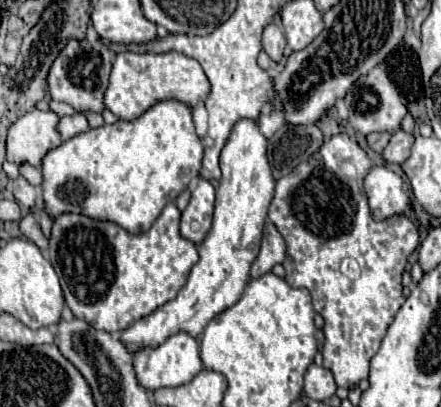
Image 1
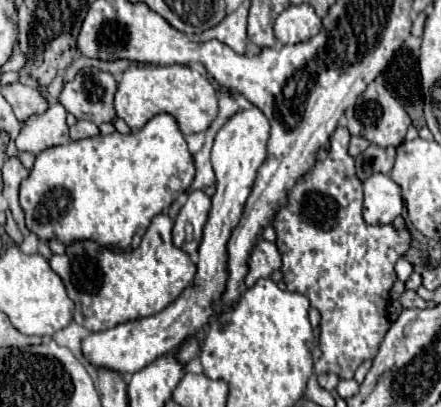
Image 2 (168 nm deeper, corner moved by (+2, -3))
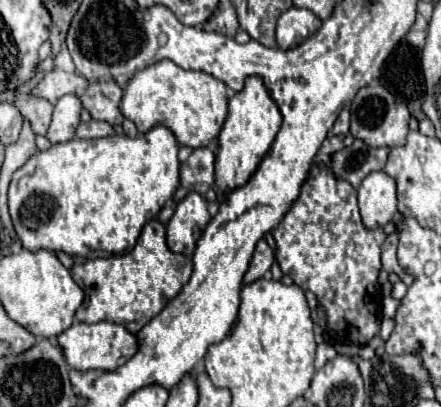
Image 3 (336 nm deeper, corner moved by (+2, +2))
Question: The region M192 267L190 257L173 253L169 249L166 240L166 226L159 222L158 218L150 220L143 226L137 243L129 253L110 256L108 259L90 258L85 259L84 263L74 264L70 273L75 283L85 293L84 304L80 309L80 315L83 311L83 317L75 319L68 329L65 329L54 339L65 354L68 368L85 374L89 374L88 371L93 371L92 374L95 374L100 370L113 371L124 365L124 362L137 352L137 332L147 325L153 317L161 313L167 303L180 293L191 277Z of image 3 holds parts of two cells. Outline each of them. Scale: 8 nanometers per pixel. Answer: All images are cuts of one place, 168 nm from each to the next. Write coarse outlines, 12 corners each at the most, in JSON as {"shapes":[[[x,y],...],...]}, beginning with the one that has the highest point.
{"shapes":[[[150,220],[129,253],[70,269],[83,323],[131,334],[189,281]],[[75,319],[54,341],[68,368],[113,371],[138,349],[109,321]]]}

